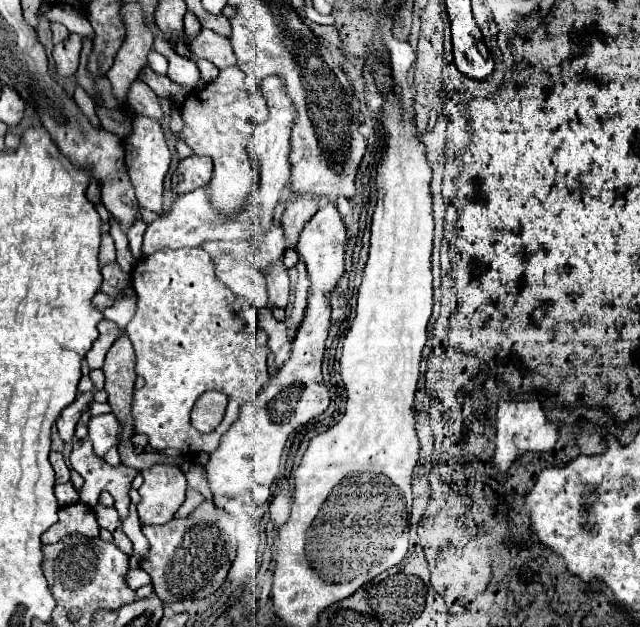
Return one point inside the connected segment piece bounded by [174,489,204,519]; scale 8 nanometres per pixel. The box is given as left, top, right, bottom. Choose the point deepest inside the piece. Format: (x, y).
(193, 499)

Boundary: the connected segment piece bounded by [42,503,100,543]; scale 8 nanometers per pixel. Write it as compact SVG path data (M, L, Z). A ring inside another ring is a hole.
M74 503L60 509L58 521L42 535L42 543L56 543L64 535L70 535L70 533L98 537L98 529L100 527L96 521L96 513L84 503Z

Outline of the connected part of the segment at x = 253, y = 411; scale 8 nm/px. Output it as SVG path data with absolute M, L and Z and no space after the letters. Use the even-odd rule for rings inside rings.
M326 203L322 209L318 209L318 213L302 229L296 251L300 259L306 263L310 279L306 315L292 343L290 359L276 373L272 373L268 385L260 389L260 393L252 403L244 403L240 419L228 429L228 433L220 439L218 449L210 455L206 471L214 495L224 497L250 495L256 505L270 503L272 485L280 475L280 457L288 435L302 423L308 423L310 419L322 415L328 409L330 391L322 381L322 357L330 327L330 293L344 275L346 241L348 235L344 221L332 203ZM268 441L270 441L270 453L278 455L268 455Z

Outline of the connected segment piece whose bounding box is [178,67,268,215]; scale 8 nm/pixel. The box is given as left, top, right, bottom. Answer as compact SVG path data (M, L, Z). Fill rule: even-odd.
M228 67L220 71L218 79L212 81L208 89L192 91L182 105L186 125L178 137L184 137L196 155L208 155L214 159L214 181L210 185L212 203L224 215L238 211L252 193L256 193L260 171L258 161L248 155L248 147L254 127L268 119L268 107L260 89L254 93L246 93L244 89L244 73L238 67Z

